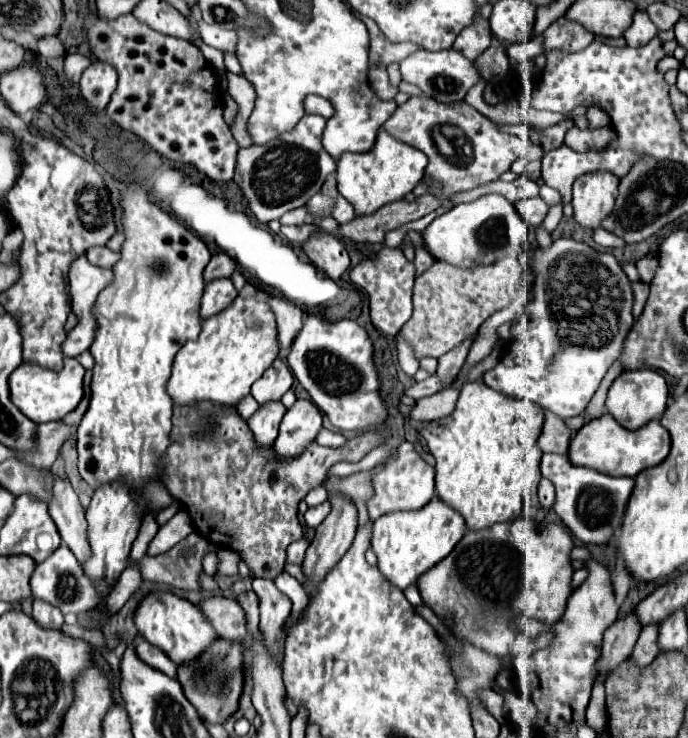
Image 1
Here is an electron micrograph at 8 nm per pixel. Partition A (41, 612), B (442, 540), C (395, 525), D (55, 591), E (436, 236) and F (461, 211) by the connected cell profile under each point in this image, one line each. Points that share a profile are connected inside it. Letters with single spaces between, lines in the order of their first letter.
A
B C
D
E F

